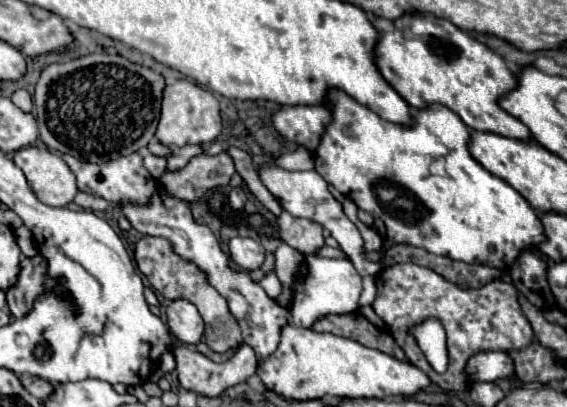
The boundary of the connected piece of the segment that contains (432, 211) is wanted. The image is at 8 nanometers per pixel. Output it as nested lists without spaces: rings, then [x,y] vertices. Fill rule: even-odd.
[[[336,88],[328,90],[326,104],[332,120],[326,124],[322,140],[314,150],[316,172],[338,192],[350,194],[346,198],[358,208],[380,218],[378,234],[386,248],[394,244],[412,244],[466,264],[486,264],[490,268],[508,270],[524,248],[534,248],[534,244],[544,240],[538,214],[510,184],[492,176],[470,156],[470,128],[446,106],[430,104],[424,110],[416,110],[414,124],[392,124],[372,110],[362,108],[362,104]],[[436,158],[446,160],[448,176],[432,176],[428,172],[428,162]]]

